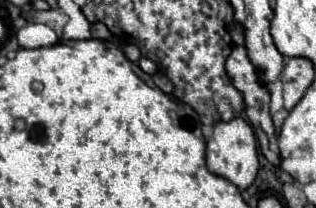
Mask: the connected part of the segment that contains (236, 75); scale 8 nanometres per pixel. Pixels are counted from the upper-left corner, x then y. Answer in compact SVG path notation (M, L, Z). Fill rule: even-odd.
M243 45L231 51L231 55L227 57L225 69L227 69L231 83L245 95L245 105L247 105L245 113L247 113L249 123L255 129L261 153L265 155L269 163L279 167L281 157L279 157L275 129L273 129L271 115L269 115L269 89L261 83L259 71L249 61Z

